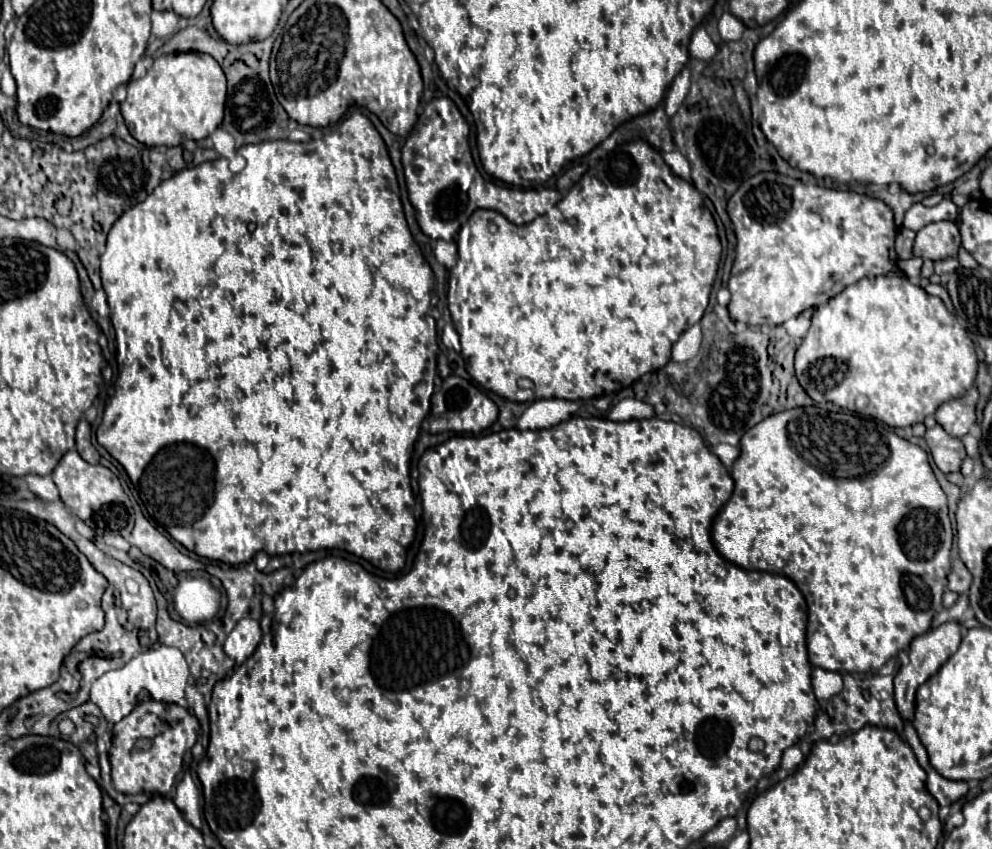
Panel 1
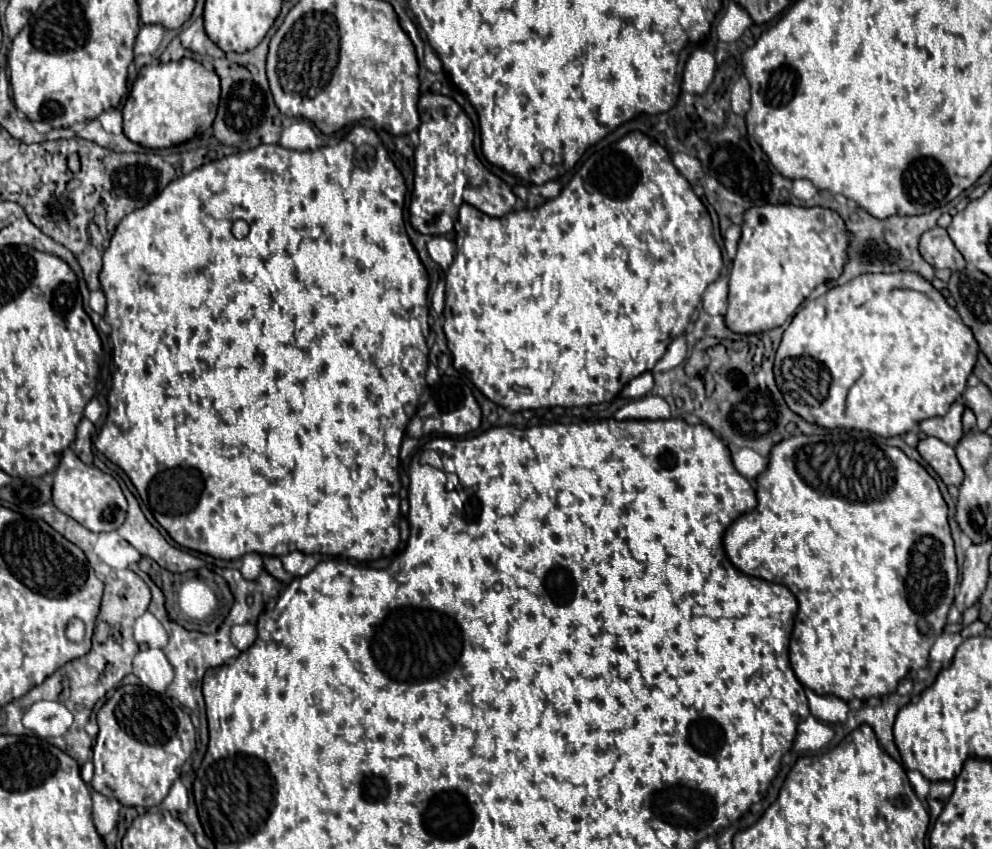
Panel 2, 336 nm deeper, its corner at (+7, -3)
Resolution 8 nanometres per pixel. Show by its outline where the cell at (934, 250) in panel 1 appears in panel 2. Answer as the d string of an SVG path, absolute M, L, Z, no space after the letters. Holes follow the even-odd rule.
M940 226L928 230L920 238L920 256L934 268L962 270L966 266L962 254L956 250L948 232Z

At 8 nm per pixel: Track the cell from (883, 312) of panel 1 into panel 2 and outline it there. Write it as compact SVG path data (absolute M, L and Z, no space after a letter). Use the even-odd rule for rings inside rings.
M914 272L862 274L798 310L776 352L774 376L790 410L804 420L824 428L856 428L890 438L904 436L926 418L946 414L966 390L976 356L974 334L930 282Z

